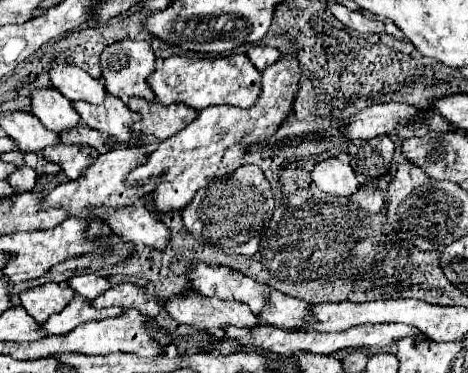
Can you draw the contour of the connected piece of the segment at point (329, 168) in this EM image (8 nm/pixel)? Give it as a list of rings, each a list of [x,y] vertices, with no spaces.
[[[327,158],[319,162],[313,168],[311,178],[323,192],[329,192],[335,196],[349,196],[359,190],[359,182],[355,178],[353,168],[341,162],[339,158]]]

